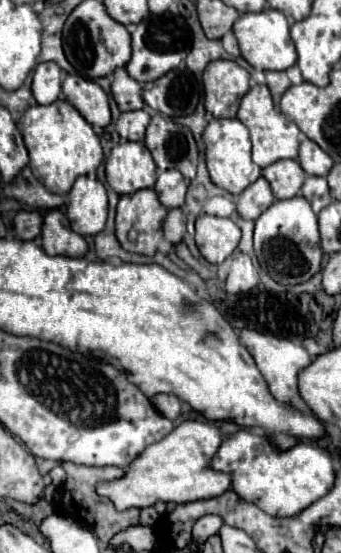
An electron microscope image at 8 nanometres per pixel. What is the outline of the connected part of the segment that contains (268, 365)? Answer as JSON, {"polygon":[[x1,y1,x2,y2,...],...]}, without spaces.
{"polygon":[[239,330,239,340,251,348,255,364,261,370,263,378,267,380,267,386,269,386,271,394,275,396,275,400,281,404,291,404,293,396,299,392,297,390,297,376,301,370,305,370,311,364,311,356,303,348,303,344,299,344,299,342,295,344,287,338,277,338,271,334,257,334,253,330,245,330,245,334,241,334,241,330]]}

